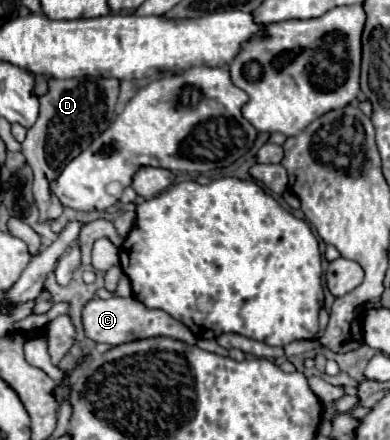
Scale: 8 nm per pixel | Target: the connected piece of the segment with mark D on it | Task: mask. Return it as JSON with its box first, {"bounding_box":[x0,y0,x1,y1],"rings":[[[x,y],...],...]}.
{"bounding_box":[22,78,118,220],"rings":[[[70,78],[70,80],[50,80],[50,90],[40,98],[40,114],[36,124],[28,130],[22,142],[22,154],[34,172],[34,200],[40,208],[42,220],[58,218],[64,208],[62,202],[50,192],[50,184],[58,178],[58,172],[74,160],[84,148],[90,146],[116,118],[114,106],[118,98],[116,78]]]}

